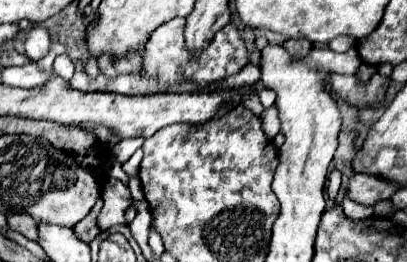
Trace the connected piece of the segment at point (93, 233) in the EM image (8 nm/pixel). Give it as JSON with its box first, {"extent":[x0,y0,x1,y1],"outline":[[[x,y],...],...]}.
{"extent":[74,200,102,244],"outline":[[[98,200],[94,210],[90,210],[90,214],[82,222],[78,222],[74,226],[78,238],[82,238],[86,244],[90,244],[100,234],[100,228],[98,228],[98,214],[100,214],[100,210],[102,210],[102,200]]]}

